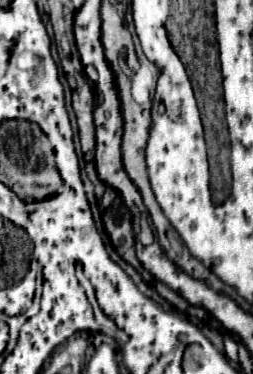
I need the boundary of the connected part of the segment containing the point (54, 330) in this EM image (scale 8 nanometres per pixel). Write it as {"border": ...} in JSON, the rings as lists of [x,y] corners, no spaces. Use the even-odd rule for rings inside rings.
{"border":[[[78,280],[44,282],[40,314],[24,322],[24,326],[20,328],[16,348],[34,348],[34,352],[52,352],[58,344],[62,344],[64,340],[68,340],[70,336],[82,330],[100,330],[100,326],[94,320],[90,302],[84,294],[84,288],[78,284]]]}

